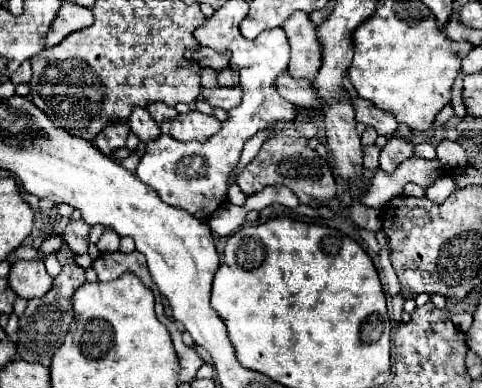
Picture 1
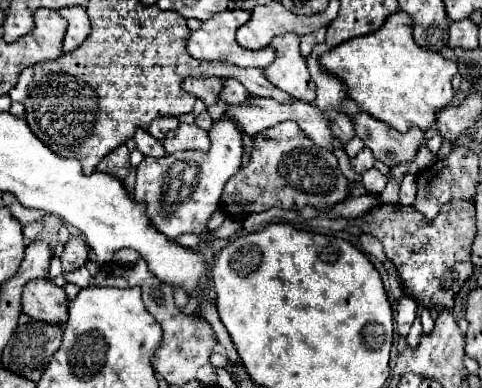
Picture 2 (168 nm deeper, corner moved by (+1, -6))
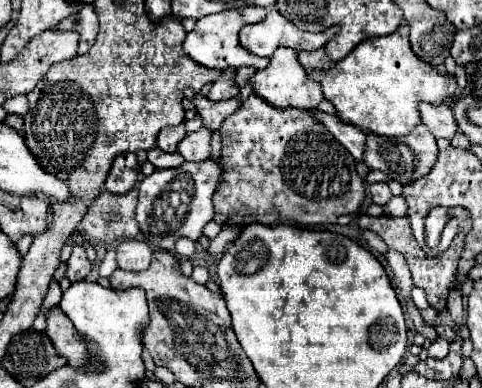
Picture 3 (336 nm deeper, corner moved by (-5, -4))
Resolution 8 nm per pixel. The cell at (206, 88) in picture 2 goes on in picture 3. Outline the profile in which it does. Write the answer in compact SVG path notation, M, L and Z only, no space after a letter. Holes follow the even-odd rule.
M194 94L192 96L192 102L196 104L198 108L198 114L202 116L204 120L204 126L208 130L218 130L220 124L224 122L226 116L230 116L242 102L238 98L230 98L230 100L220 100L220 102L214 102L210 98L206 98L204 94Z

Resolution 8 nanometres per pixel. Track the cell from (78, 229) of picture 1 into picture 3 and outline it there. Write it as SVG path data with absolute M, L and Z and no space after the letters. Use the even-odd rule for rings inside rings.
M74 244L72 246L72 256L68 260L68 270L66 270L66 276L70 282L78 282L78 280L84 280L92 270L92 264L88 262L86 258L86 250L84 246L80 244Z

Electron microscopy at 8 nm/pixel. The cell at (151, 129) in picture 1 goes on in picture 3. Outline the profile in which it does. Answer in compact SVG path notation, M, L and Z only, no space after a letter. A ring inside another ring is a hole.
M158 146L148 150L148 160L150 160L156 168L174 168L174 166L180 166L180 164L184 162L182 156L178 156L178 152L174 152L174 154L162 152Z

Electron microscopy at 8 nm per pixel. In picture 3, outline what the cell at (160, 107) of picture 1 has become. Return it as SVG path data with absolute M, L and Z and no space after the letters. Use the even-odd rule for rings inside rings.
M184 124L166 126L158 134L158 148L162 148L164 152L176 152L176 144L178 144L178 140L182 140L182 136L186 136Z

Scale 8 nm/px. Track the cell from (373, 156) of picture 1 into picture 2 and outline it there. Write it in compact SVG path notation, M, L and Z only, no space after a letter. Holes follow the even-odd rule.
M376 168L368 170L362 178L364 178L364 188L368 192L372 192L372 194L380 194L384 190L384 186L386 186L386 178Z

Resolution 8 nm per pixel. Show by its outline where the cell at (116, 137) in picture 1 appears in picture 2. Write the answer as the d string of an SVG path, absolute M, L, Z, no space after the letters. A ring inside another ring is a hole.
M118 146L108 156L104 156L98 164L98 172L112 174L118 180L124 180L128 170L130 170L130 150L126 146Z

